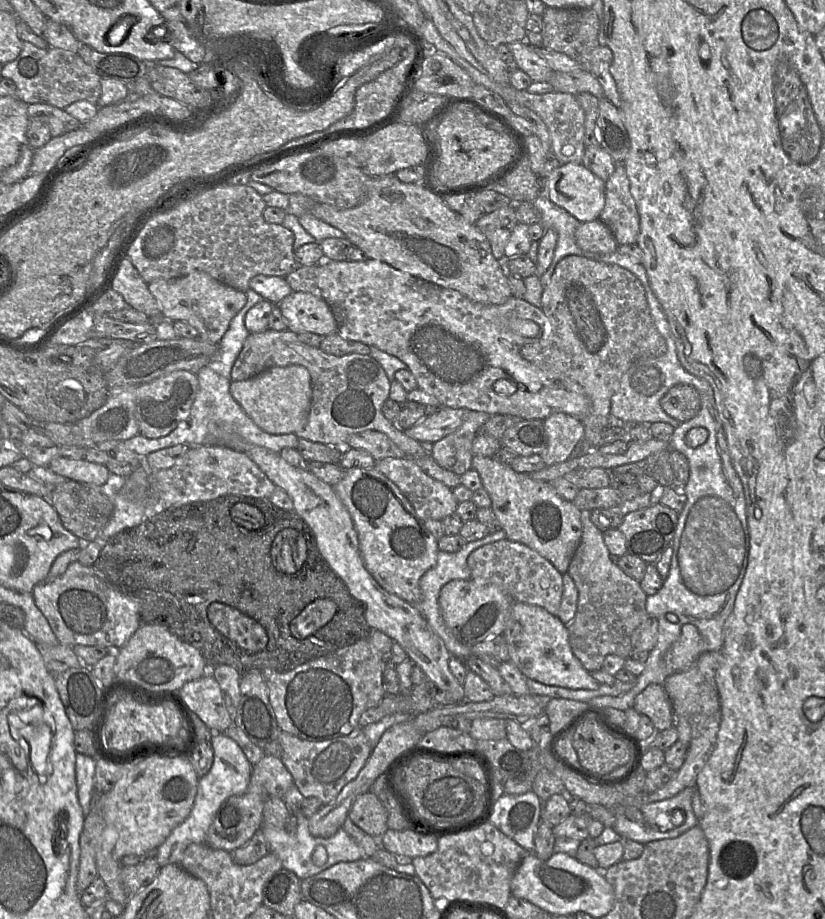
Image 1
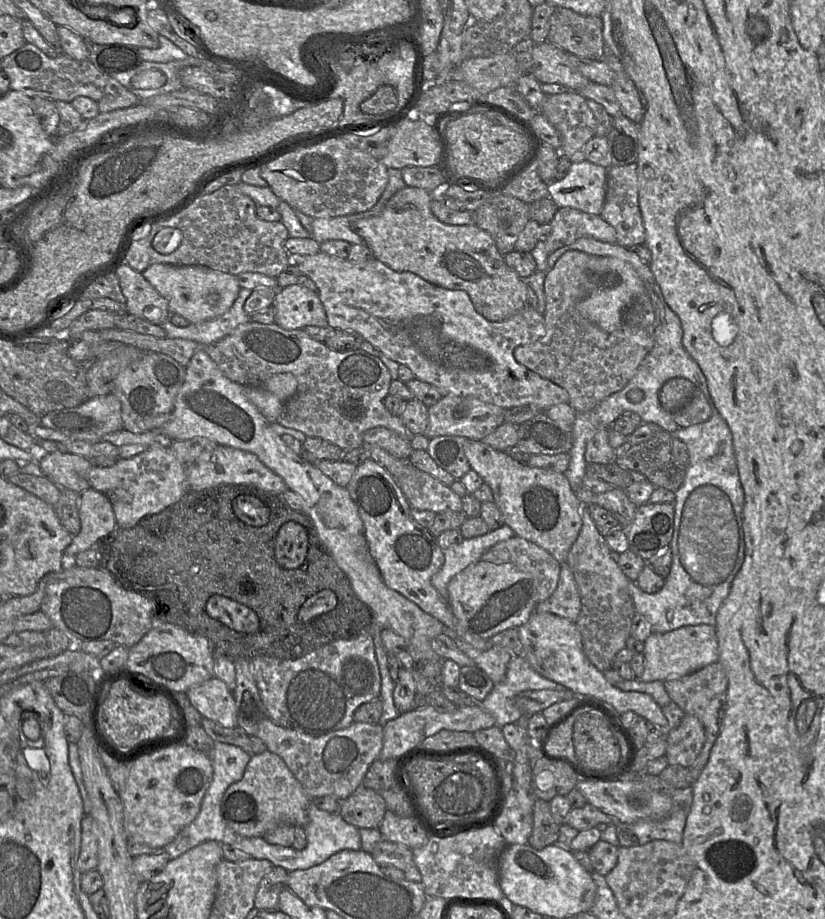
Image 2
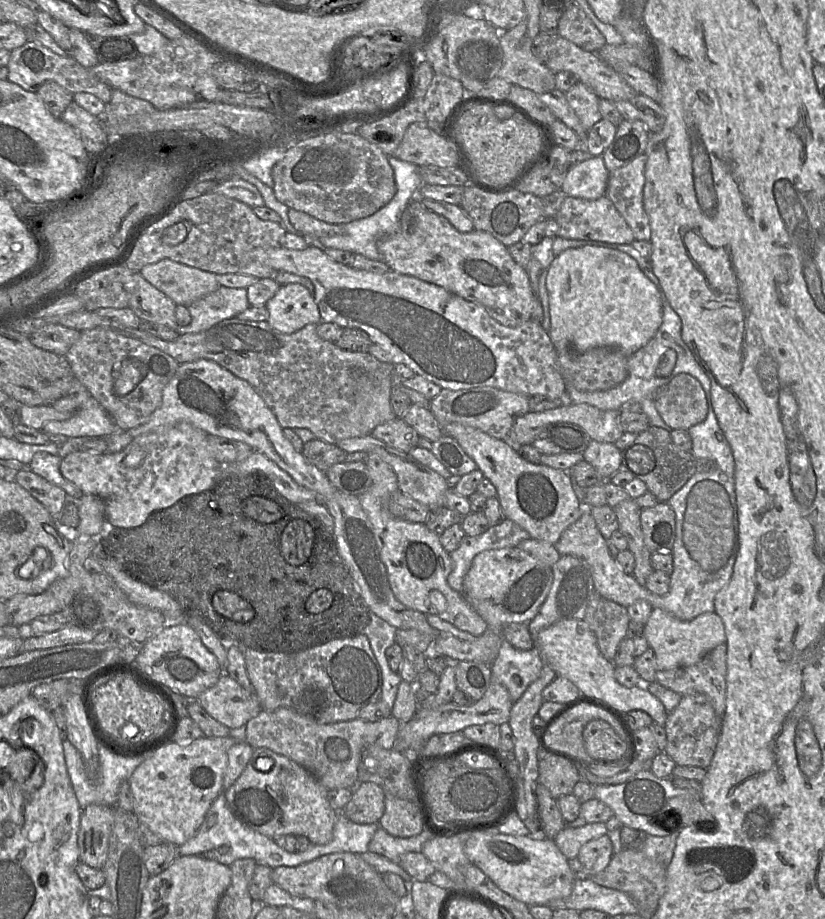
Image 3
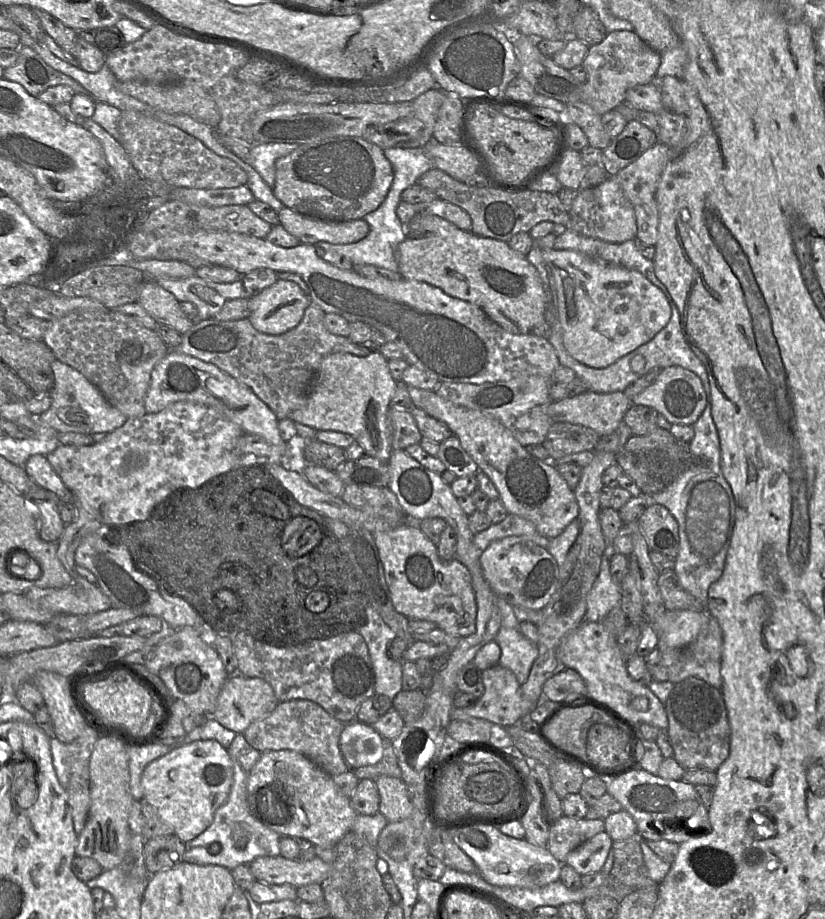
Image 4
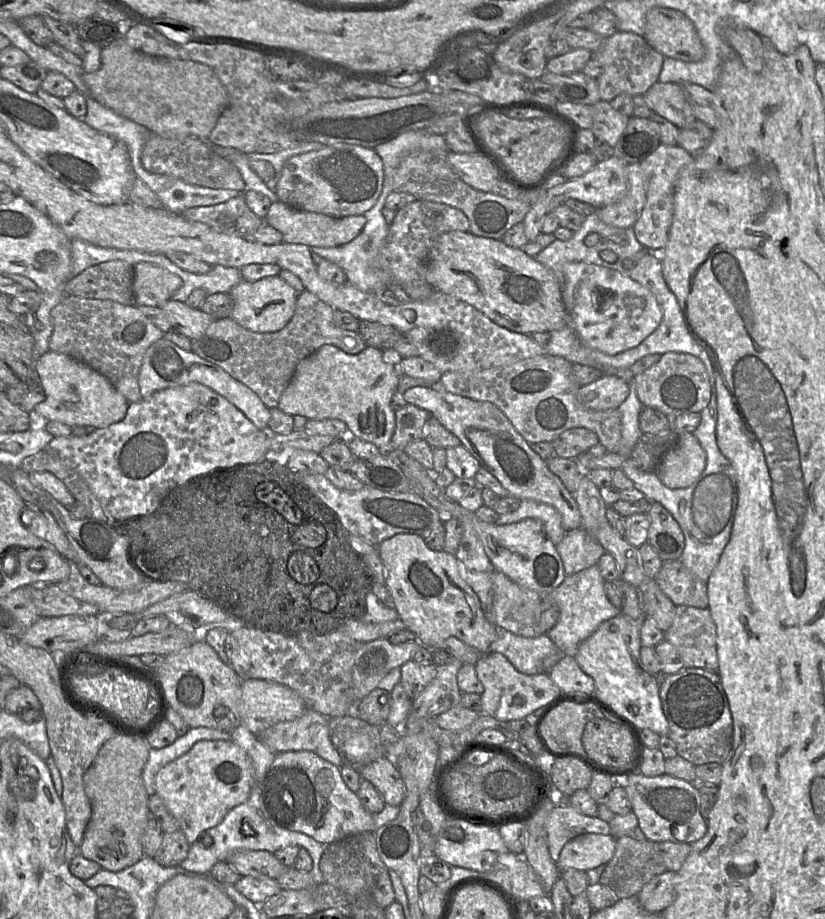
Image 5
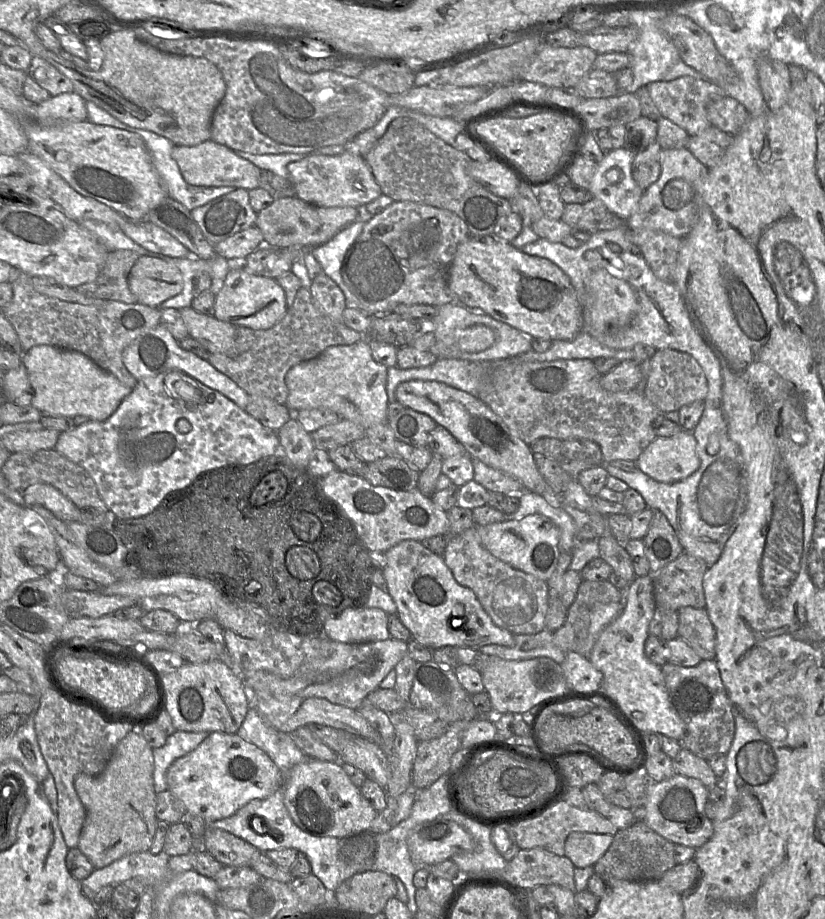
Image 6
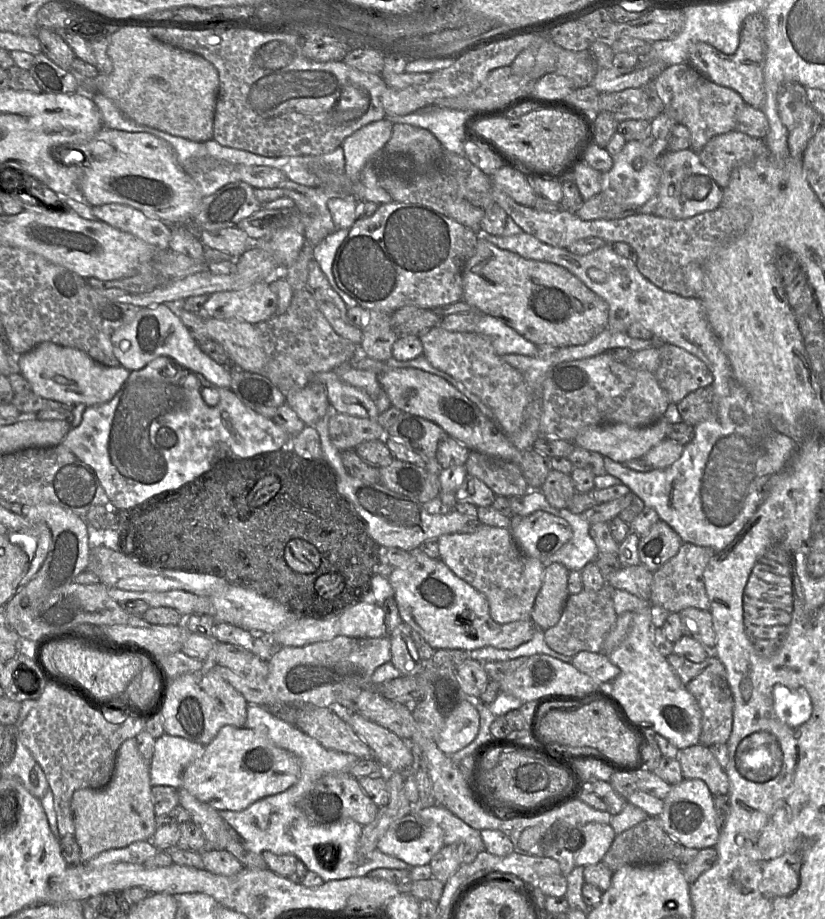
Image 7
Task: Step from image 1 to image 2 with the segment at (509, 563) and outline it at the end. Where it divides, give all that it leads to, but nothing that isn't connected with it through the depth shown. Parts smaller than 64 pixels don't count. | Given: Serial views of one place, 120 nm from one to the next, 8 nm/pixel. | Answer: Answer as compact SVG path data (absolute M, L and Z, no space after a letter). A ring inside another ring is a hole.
M514 536L487 549L481 561L510 563L528 574L536 589L536 602L548 599L556 590L560 563L546 550L522 537Z

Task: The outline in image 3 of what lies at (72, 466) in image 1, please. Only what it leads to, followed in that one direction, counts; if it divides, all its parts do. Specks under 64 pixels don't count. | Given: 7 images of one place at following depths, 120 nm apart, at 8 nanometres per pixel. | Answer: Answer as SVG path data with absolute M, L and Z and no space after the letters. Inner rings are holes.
M38 452L34 455L26 468L50 483L59 486L70 497L80 499L83 495L82 491L61 474L61 462L62 458L60 456L55 456L46 452Z

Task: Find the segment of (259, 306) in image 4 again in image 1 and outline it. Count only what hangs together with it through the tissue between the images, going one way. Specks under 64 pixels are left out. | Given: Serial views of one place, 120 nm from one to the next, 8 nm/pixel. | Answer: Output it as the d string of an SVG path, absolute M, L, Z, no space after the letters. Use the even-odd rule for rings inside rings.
M292 292L286 296L279 304L274 304L279 307L282 315L287 324L287 330L292 331L296 334L301 334L304 332L315 333L322 336L327 336L337 332L337 323L333 312L327 302L322 297L316 297L307 292Z

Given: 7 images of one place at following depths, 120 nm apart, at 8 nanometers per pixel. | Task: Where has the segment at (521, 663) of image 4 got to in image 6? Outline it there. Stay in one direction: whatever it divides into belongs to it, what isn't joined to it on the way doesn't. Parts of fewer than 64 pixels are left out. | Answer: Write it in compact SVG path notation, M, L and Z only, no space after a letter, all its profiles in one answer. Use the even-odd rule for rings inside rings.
M545 629L537 634L517 634L514 635L515 643L512 647L490 644L482 646L478 651L487 656L497 656L509 661L547 657L561 664L566 653L552 644L553 632Z

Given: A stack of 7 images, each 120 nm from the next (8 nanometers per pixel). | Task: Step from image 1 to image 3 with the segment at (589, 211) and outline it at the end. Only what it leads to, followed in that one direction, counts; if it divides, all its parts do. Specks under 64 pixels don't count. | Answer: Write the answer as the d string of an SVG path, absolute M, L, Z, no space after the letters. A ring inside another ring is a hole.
M592 156L569 169L559 188L569 197L596 200L606 194L610 172L601 156Z

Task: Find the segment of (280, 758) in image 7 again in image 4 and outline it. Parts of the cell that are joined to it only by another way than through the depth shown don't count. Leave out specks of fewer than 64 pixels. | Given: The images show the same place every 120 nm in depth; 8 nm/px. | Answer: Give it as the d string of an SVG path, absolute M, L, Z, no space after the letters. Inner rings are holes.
M197 740L179 746L150 762L142 773L141 786L144 799L155 808L160 819L171 825L174 828L174 834L183 842L189 842L212 824L215 812L229 796L233 777L234 767L228 749L216 740Z

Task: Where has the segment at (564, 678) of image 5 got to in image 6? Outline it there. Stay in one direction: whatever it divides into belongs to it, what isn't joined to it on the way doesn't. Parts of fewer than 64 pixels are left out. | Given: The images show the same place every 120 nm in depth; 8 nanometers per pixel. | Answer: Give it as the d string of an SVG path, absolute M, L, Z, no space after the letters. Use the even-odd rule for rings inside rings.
M567 652L560 664L569 689L578 693L595 693L602 687L603 674L590 660L577 652Z

